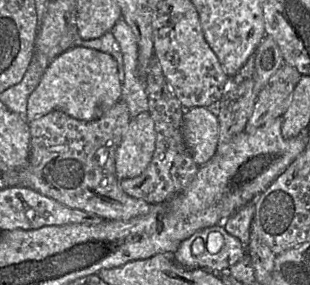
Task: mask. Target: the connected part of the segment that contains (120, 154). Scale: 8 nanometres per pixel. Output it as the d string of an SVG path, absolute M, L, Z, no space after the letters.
M149 112L131 118L116 152L117 177L125 180L140 175L152 160L155 142L155 125Z

